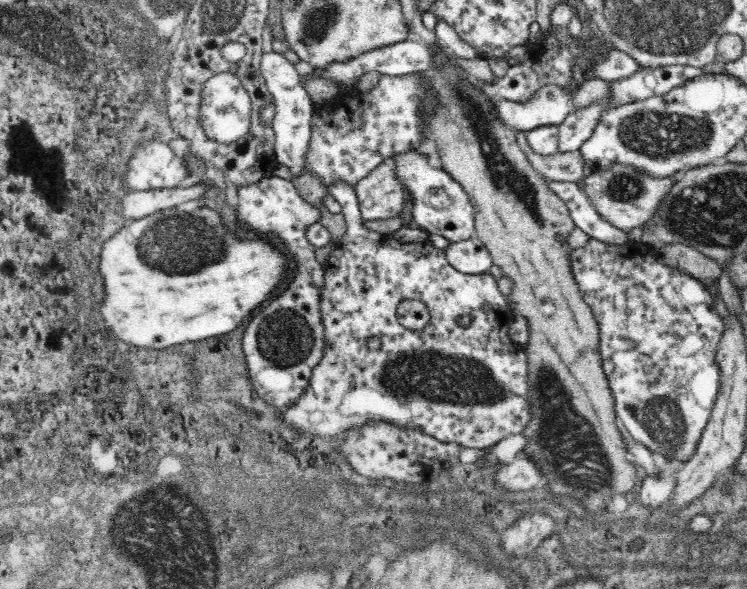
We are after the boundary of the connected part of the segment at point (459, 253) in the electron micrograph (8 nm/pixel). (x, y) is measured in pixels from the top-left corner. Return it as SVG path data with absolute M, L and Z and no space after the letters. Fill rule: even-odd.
M478 238L454 242L444 252L450 266L460 270L462 274L486 274L494 266L490 250Z

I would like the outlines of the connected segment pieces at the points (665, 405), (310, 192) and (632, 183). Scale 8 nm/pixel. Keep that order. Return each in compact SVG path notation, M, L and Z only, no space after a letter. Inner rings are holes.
M590 238L586 248L572 250L572 274L600 326L600 354L618 418L638 444L664 454L670 462L686 464L696 454L722 384L718 344L726 324L716 312L712 292L690 274L660 264L654 248L632 240L614 246Z
M278 164L278 168L272 172L272 176L278 176L278 178L284 178L284 180L290 180L300 196L310 202L312 206L316 206L318 210L322 210L322 226L326 226L332 234L332 240L334 244L342 238L342 234L346 232L346 220L344 218L338 218L334 214L330 214L326 208L324 208L324 198L328 196L328 190L324 188L324 184L320 182L320 176L316 174L300 174L296 176L286 164Z
M520 132L516 138L518 138L518 148L524 152L524 156L534 172L538 172L546 180L554 180L554 182L574 182L574 184L584 182L584 192L588 194L588 200L594 206L594 210L598 212L598 216L602 216L606 222L610 222L612 226L620 228L626 234L630 234L634 228L646 224L652 218L660 200L664 200L664 194L668 194L668 190L676 182L676 178L652 178L648 174L640 174L632 166L620 166L620 164L614 164L610 170L584 176L584 162L582 162L580 150L566 152L566 154L556 152L556 154L544 156L544 154L538 154L528 144L526 132Z

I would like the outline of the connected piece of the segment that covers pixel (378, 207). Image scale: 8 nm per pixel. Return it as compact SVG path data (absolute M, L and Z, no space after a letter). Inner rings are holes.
M392 160L376 166L354 186L354 190L362 218L368 224L376 220L400 218L404 208L410 204L410 190L404 186L404 182L400 182L396 162Z

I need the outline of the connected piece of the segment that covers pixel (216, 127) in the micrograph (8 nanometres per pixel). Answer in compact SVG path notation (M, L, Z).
M218 74L204 82L204 86L200 90L198 114L200 114L198 122L204 130L204 134L218 146L230 146L250 132L254 108L252 108L248 90L244 90L242 82L234 74Z

